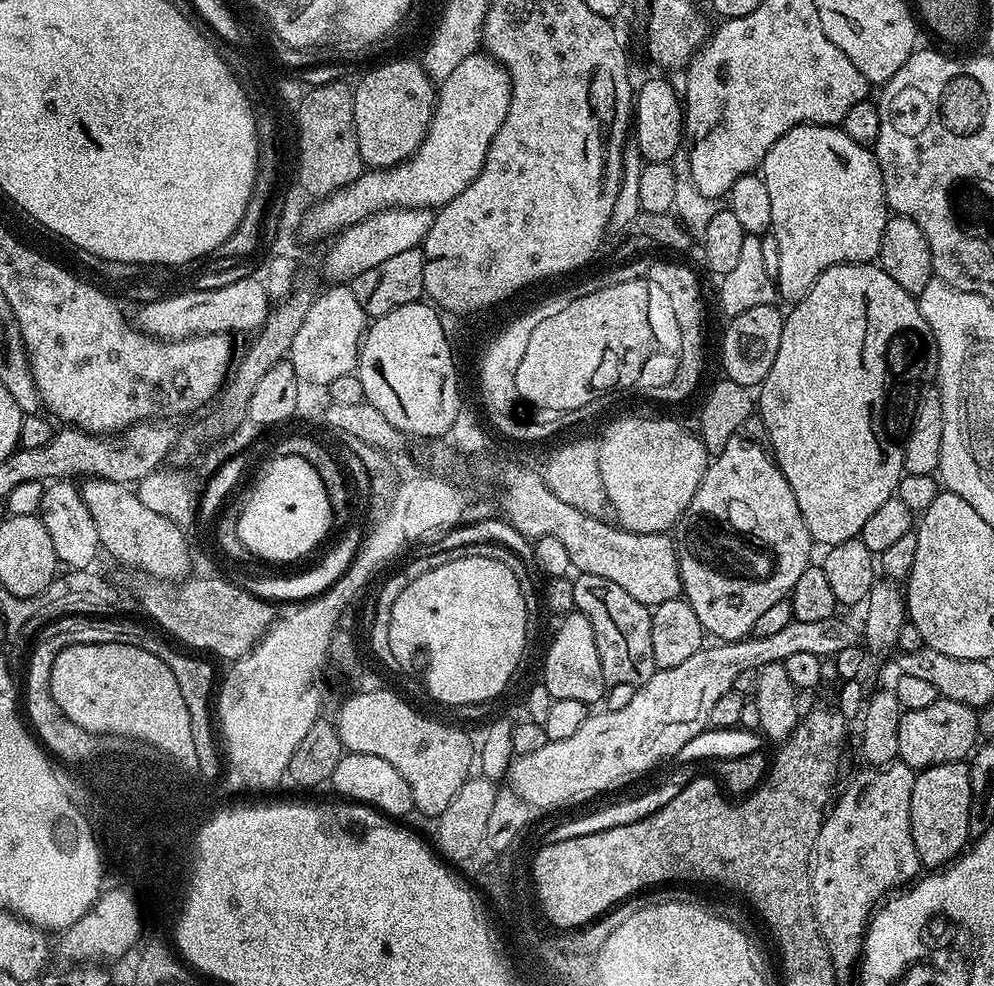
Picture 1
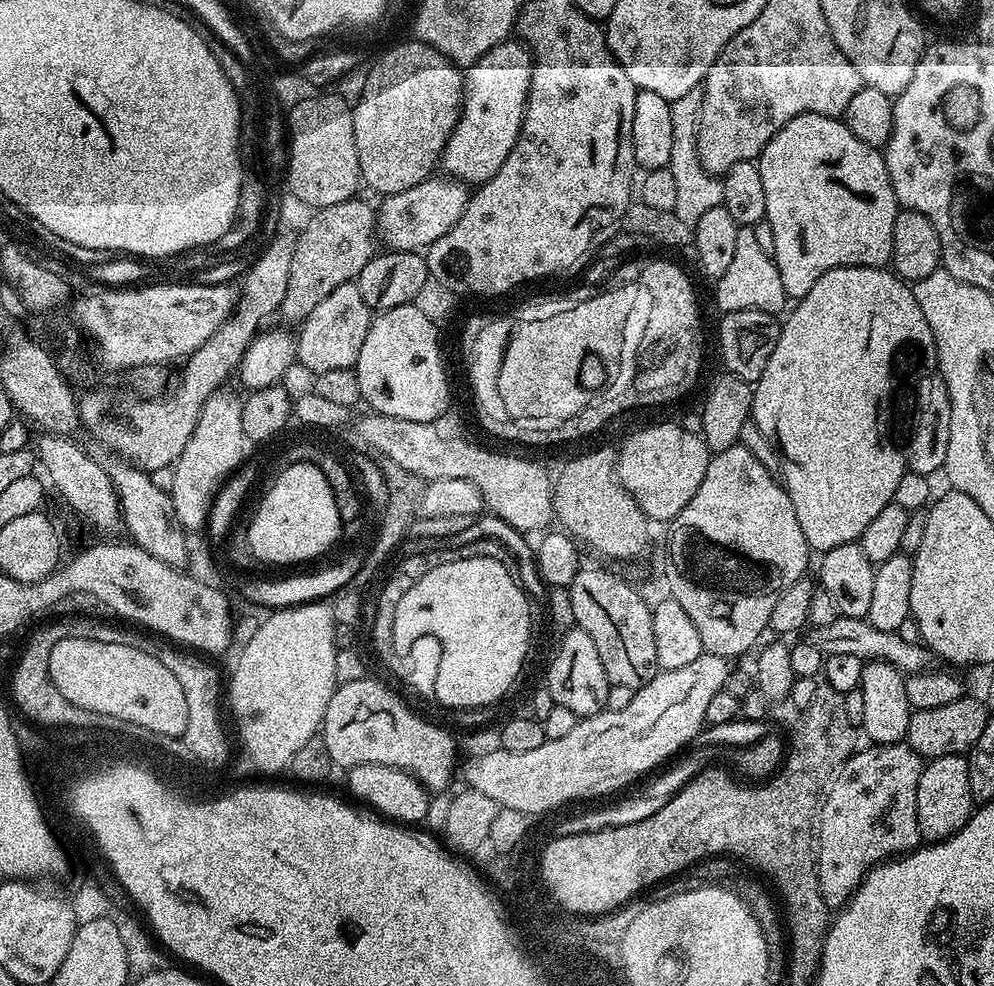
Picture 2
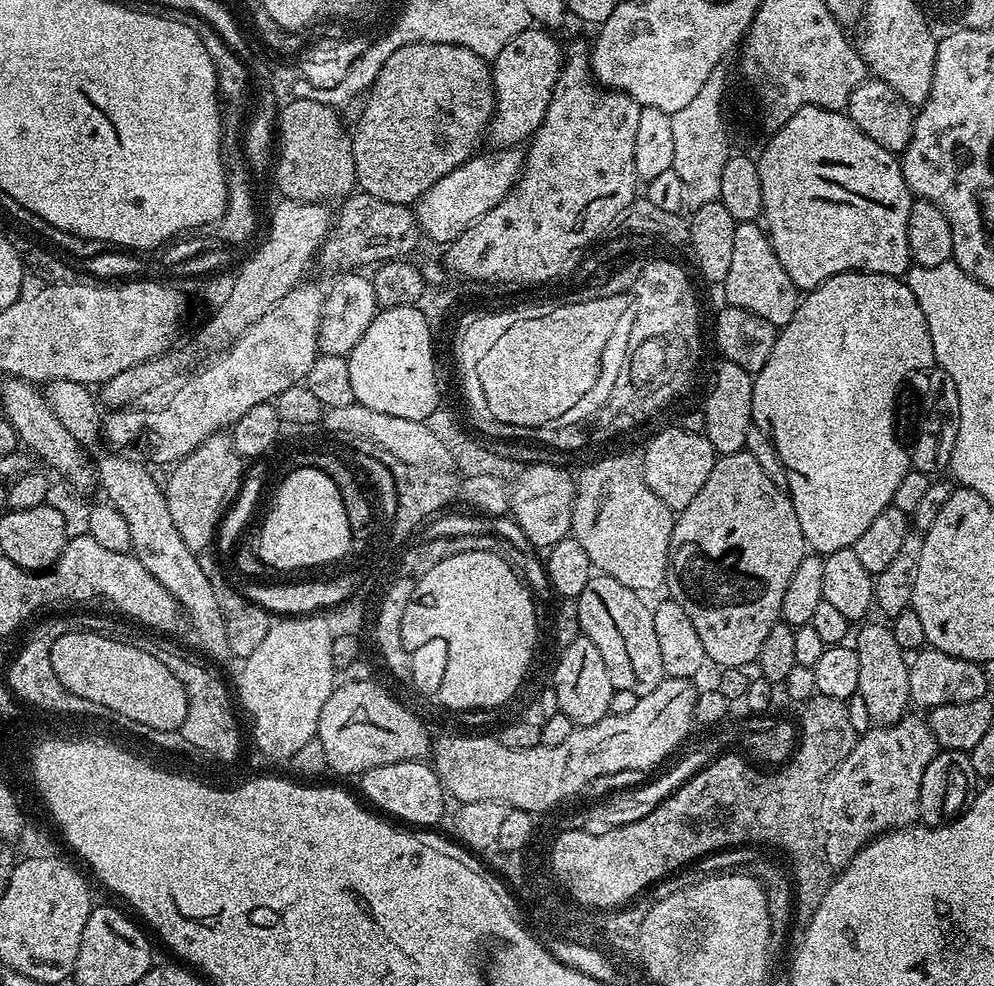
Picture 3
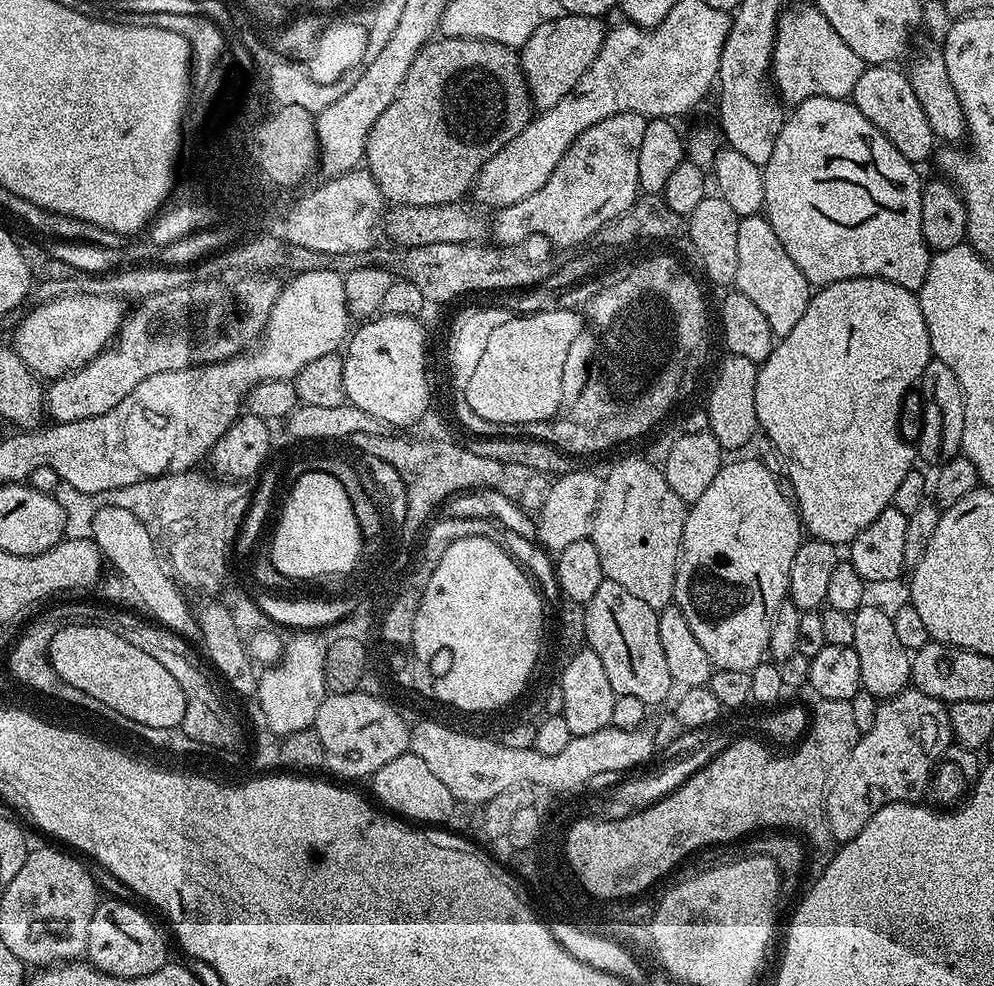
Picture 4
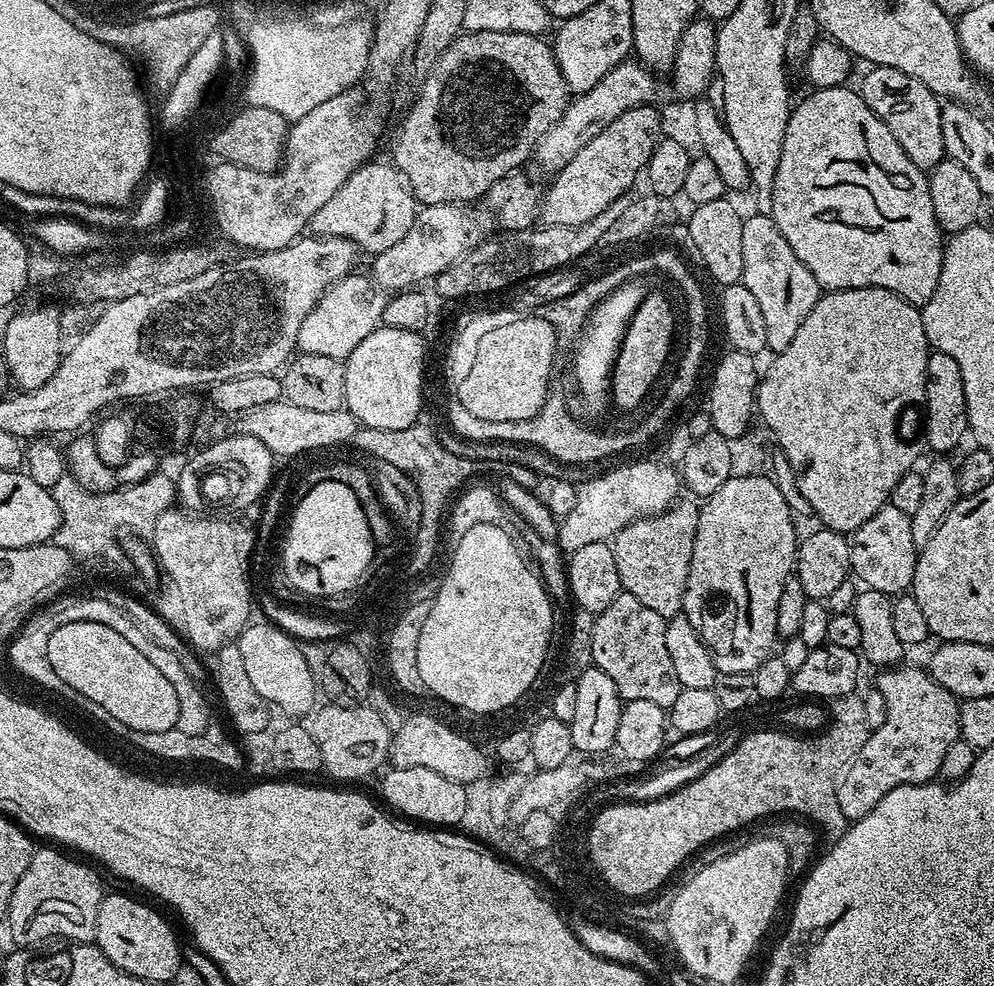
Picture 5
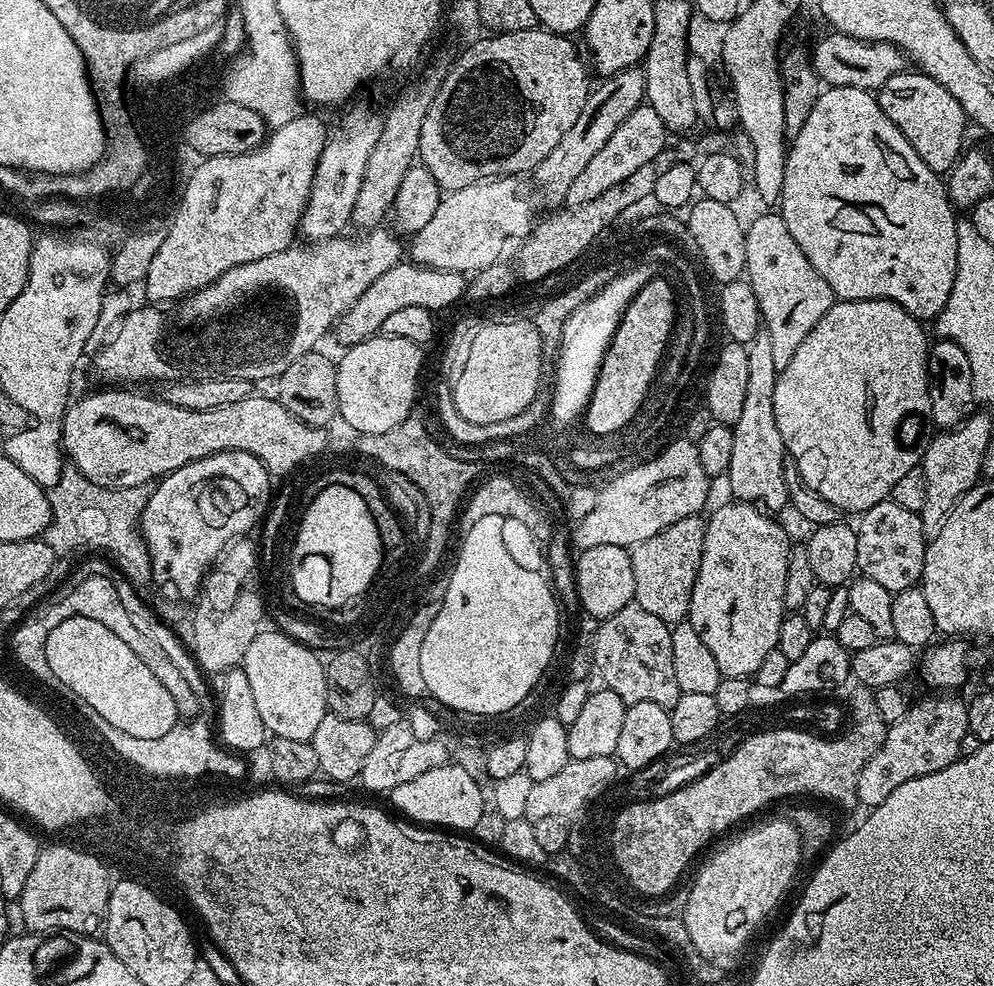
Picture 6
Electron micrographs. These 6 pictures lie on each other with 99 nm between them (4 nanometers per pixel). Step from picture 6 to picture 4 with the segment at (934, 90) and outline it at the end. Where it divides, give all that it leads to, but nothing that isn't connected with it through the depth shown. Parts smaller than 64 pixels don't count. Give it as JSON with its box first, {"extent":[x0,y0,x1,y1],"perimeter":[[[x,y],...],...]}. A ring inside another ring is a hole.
{"extent":[850,64,937,165],"perimeter":[[[873,64],[865,67],[862,78],[854,86],[850,97],[852,105],[862,110],[862,115],[870,118],[870,122],[892,143],[894,150],[902,154],[911,164],[923,165],[924,159],[931,157],[937,138],[932,133],[930,122],[926,118],[926,110],[922,110],[922,102],[918,102],[918,94],[914,94],[914,86],[910,86],[907,71],[898,69],[892,64]]]}

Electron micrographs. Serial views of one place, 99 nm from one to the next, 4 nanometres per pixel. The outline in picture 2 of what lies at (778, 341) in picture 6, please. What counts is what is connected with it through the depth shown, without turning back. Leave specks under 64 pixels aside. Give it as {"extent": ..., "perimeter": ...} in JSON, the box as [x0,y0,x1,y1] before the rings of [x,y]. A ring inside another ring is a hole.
{"extent":[716,226,785,314],"perimeter":[[[741,226],[734,249],[734,259],[731,260],[726,274],[722,274],[716,281],[716,304],[721,313],[737,312],[738,310],[762,310],[773,314],[785,311],[784,287],[782,274],[778,274],[778,266],[772,259],[772,253],[760,241],[757,229],[752,226]]]}

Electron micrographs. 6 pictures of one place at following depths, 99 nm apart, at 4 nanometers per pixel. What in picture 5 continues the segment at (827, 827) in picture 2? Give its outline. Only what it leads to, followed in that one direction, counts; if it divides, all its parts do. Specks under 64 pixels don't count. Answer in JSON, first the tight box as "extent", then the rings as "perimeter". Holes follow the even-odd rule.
{"extent":[836,664,960,822],"perimeter":[[[907,664],[885,667],[881,671],[884,673],[874,680],[875,687],[880,689],[882,698],[886,698],[886,722],[869,731],[862,750],[858,750],[858,754],[845,768],[836,786],[838,806],[850,822],[870,814],[870,810],[874,810],[874,806],[878,806],[878,802],[882,802],[882,798],[898,786],[927,784],[935,781],[939,777],[946,750],[950,750],[950,746],[954,746],[954,742],[960,739],[958,697],[950,694],[950,690],[946,690],[946,686],[939,684],[923,667],[915,668],[914,665]]]}

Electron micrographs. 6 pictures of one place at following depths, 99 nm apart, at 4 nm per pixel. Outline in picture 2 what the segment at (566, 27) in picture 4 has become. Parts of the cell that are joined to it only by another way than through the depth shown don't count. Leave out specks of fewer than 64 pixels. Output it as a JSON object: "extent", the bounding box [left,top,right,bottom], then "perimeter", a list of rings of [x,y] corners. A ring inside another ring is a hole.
{"extent":[442,38,534,186],"perimeter":[[[507,38],[500,44],[493,46],[488,52],[482,54],[472,65],[466,68],[464,72],[464,107],[460,114],[460,120],[454,126],[454,130],[450,134],[450,138],[444,147],[444,155],[442,157],[442,168],[445,168],[447,175],[451,179],[463,182],[468,186],[479,186],[485,184],[490,178],[494,178],[494,174],[498,174],[498,170],[502,170],[502,162],[506,162],[506,158],[510,158],[510,150],[514,150],[514,142],[518,142],[520,131],[524,125],[524,111],[526,110],[526,102],[528,101],[528,91],[530,90],[530,82],[532,81],[532,61],[534,57],[527,47],[519,39]]]}

